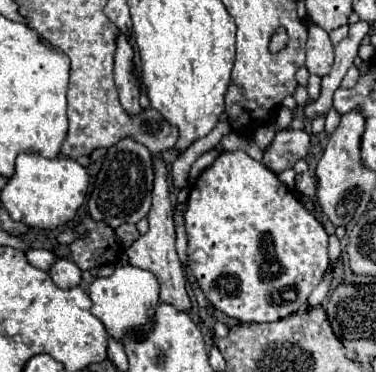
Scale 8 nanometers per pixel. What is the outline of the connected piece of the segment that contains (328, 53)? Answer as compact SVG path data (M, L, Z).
M309 25L309 39L307 39L307 59L305 67L313 75L327 75L333 65L333 45L329 35L319 25Z

